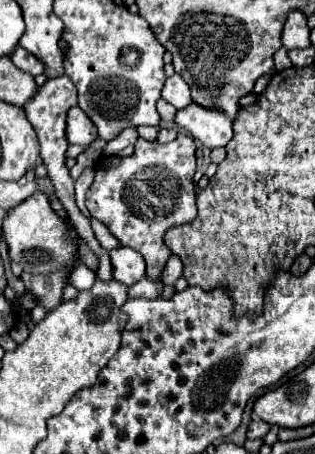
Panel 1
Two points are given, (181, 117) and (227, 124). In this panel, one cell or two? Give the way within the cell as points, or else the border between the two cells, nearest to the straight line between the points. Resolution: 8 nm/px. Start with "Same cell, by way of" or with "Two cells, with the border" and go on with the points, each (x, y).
Same cell, by way of (198, 112)

